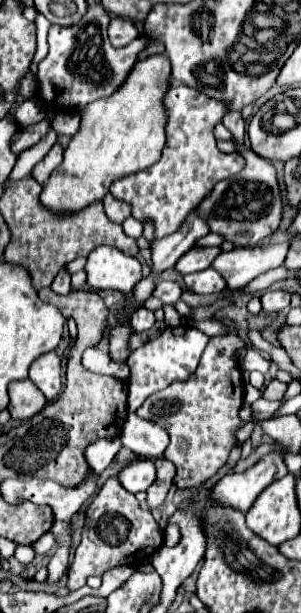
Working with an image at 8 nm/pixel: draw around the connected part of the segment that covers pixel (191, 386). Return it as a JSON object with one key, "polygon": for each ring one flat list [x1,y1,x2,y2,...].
{"polygon":[[225,320,225,324,231,328,229,336,215,336,209,340,207,348,205,348,205,356,199,362,197,372,185,380,185,382,173,382,169,388,155,392,153,396,149,396,149,400,145,400,145,404,137,410,137,416,149,422,159,424,161,428,165,428,171,436,171,444,165,452,165,458,169,462,175,464,175,478,173,484,177,488,201,488,209,478,213,478,217,474,217,470,227,462,229,452,235,448,233,444,233,428,237,428,237,424,241,424,239,418,239,408,243,404,243,376,241,370,237,366,237,362,233,360,233,354,237,352,237,348,243,348,243,340,237,334,237,328]]}

